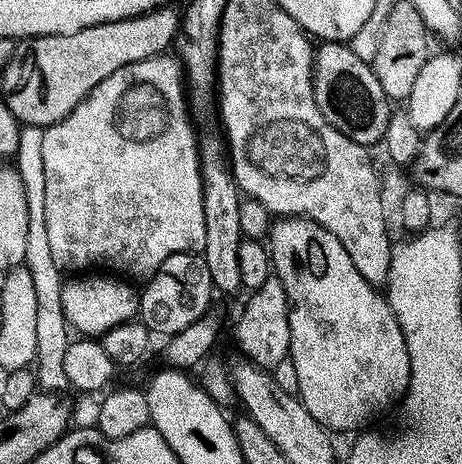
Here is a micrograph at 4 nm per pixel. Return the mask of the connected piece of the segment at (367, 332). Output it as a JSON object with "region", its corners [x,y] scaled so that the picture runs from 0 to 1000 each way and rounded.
{"region":[[[647,468],[600,470],[591,478],[584,500],[584,547],[595,599],[610,606],[610,614],[619,623],[619,640],[623,642],[623,690],[628,692],[628,744],[623,754],[636,791],[645,800],[645,858],[649,871],[667,884],[671,899],[680,899],[680,907],[695,912],[712,931],[729,933],[727,929],[762,927],[762,931],[768,931],[773,925],[779,925],[768,925],[768,920],[779,920],[786,912],[801,909],[812,894],[827,892],[857,858],[864,862],[883,841],[887,769],[883,767],[874,720],[861,700],[857,679],[848,672],[848,662],[840,655],[838,642],[825,629],[820,636],[814,629],[820,625],[807,612],[797,610],[792,597],[784,597],[784,588],[775,588],[775,580],[766,580],[766,563],[758,563],[758,545],[749,545],[740,519],[732,519],[732,511],[723,511],[723,502],[714,502],[714,494],[706,494],[680,476]]]}

